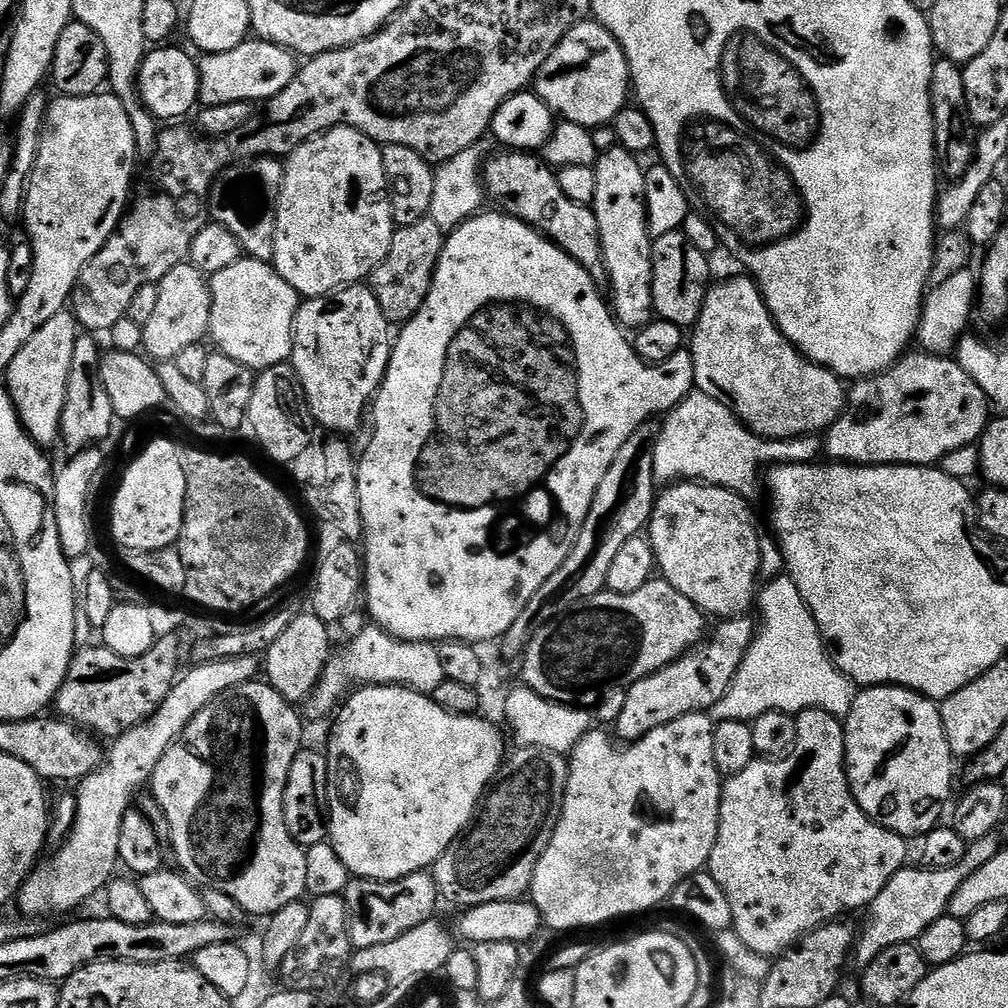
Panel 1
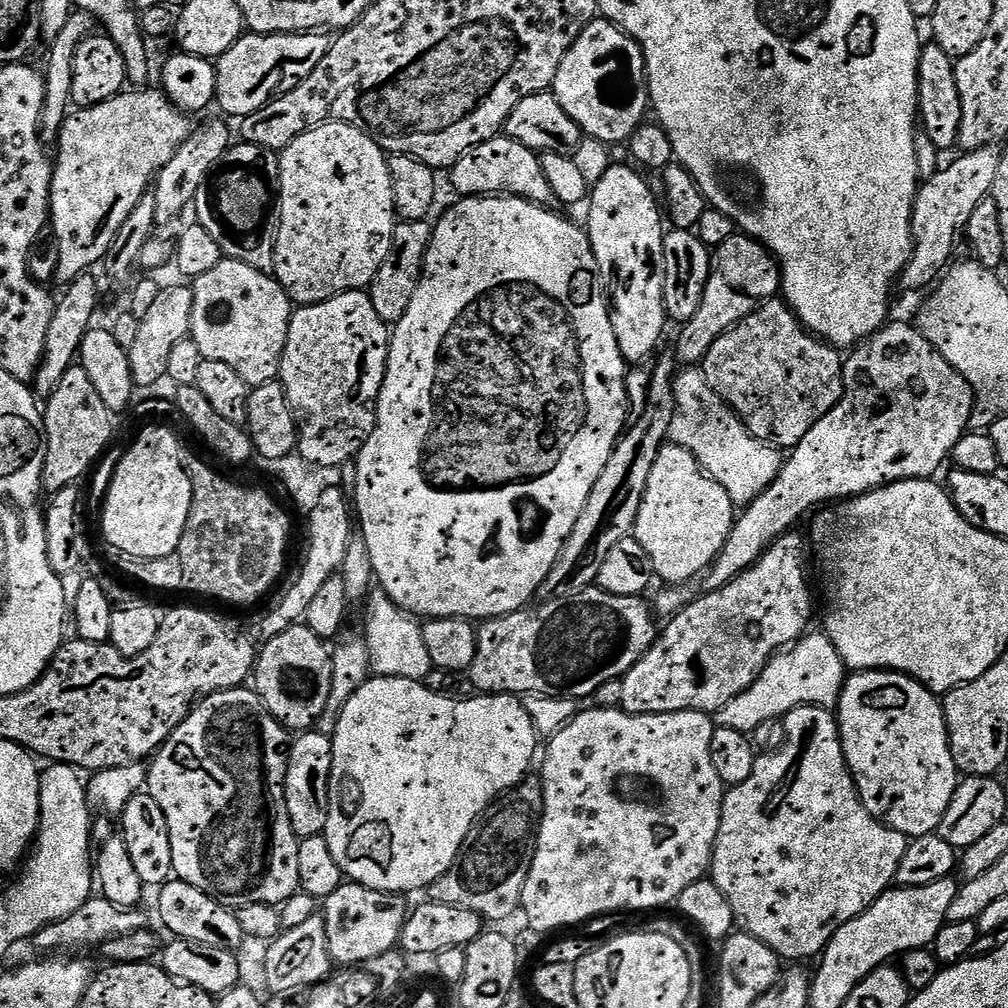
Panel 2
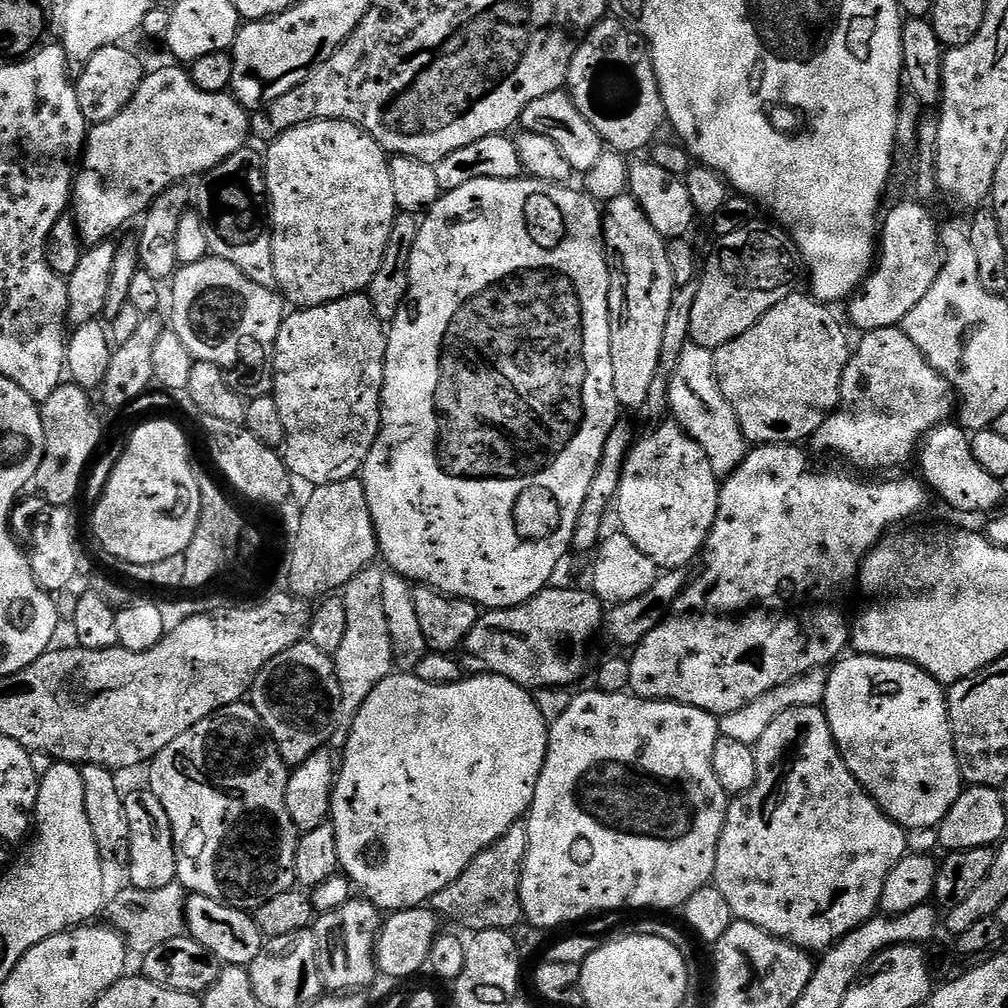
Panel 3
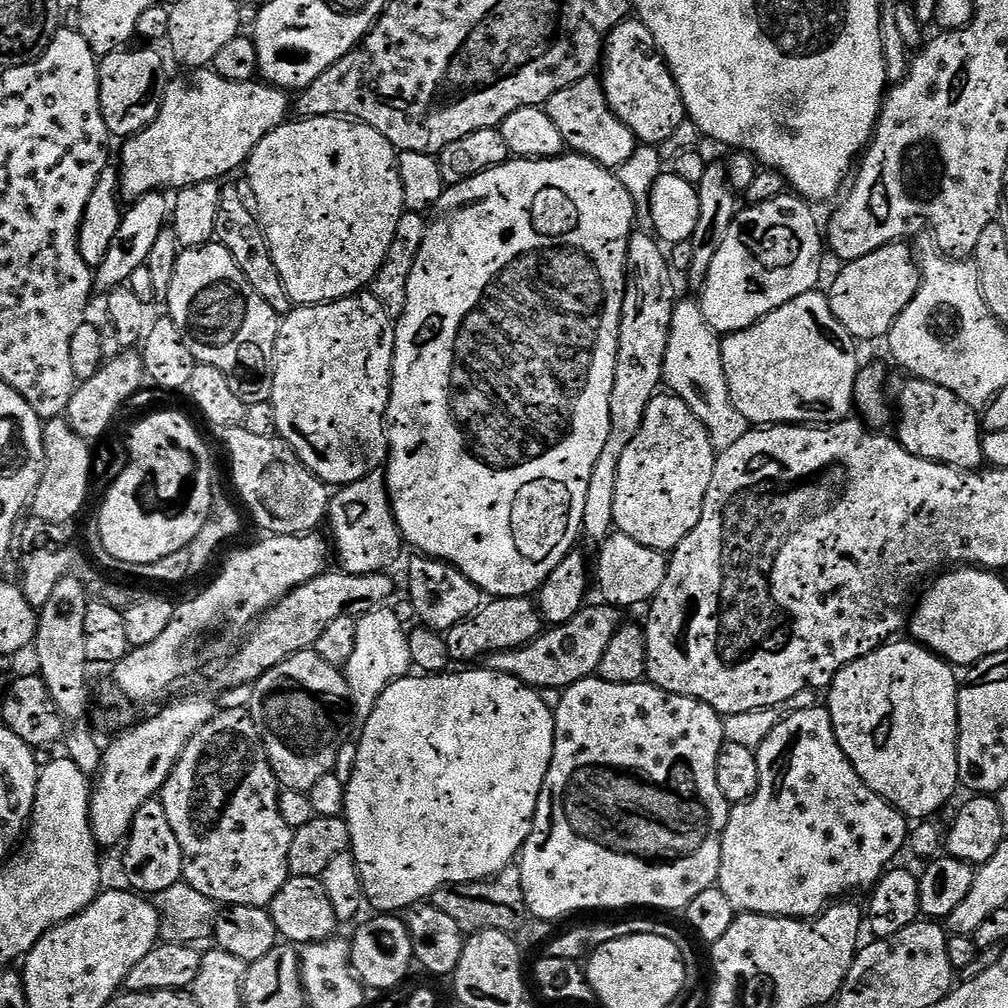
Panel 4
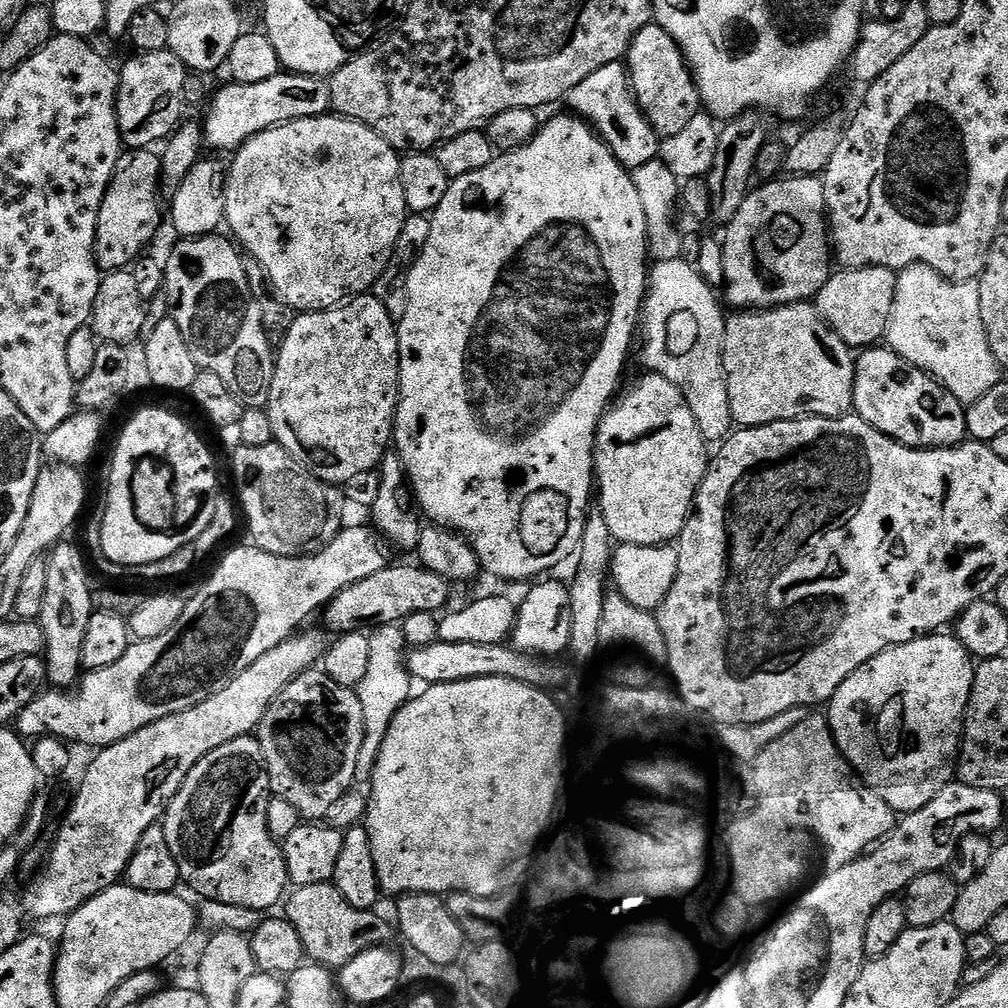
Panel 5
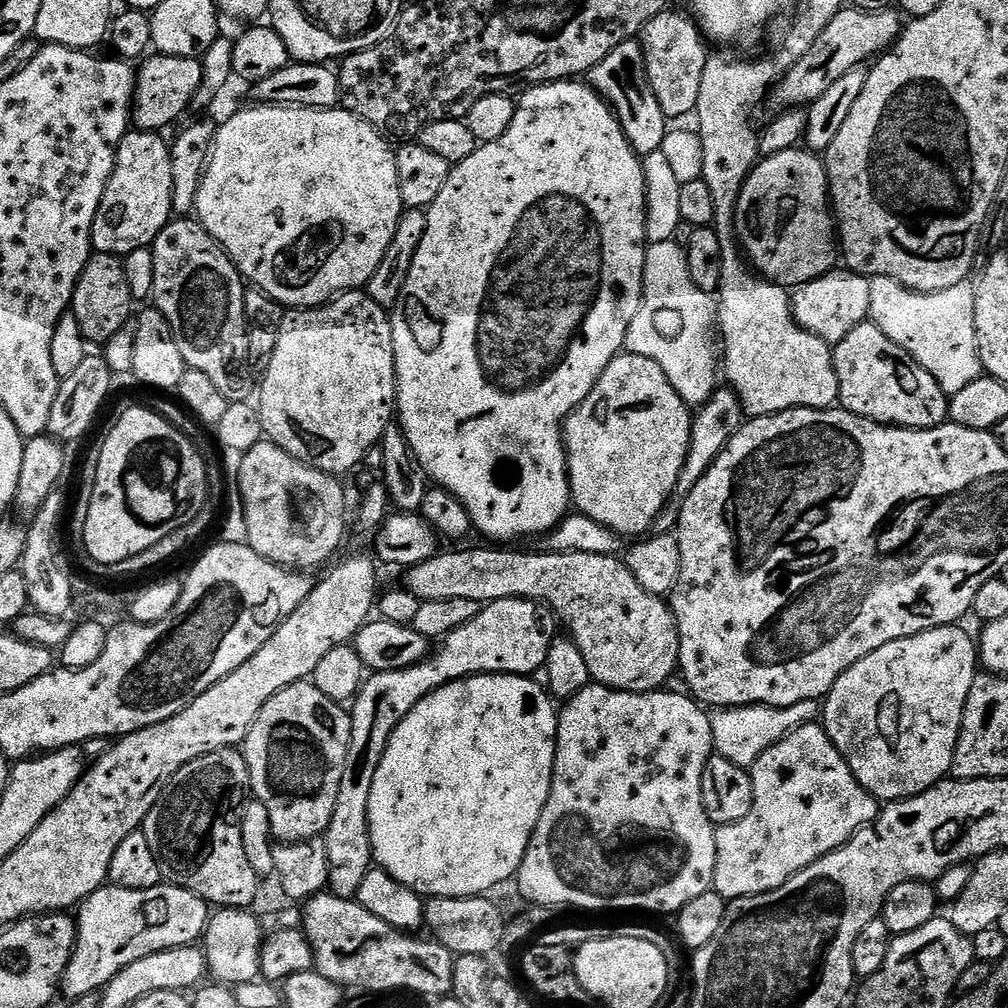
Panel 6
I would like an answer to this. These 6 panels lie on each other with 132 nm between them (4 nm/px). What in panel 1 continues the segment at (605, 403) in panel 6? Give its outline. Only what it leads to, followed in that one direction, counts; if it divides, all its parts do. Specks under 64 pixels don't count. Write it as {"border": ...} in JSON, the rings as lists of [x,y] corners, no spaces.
{"border":[[[672,482],[659,493],[652,505],[652,517],[646,525],[646,539],[652,545],[659,575],[678,594],[686,594],[690,602],[704,613],[705,617],[730,620],[745,615],[748,607],[753,607],[758,592],[756,575],[760,572],[760,536],[752,521],[749,501],[736,492],[716,488],[713,484],[699,482]]]}

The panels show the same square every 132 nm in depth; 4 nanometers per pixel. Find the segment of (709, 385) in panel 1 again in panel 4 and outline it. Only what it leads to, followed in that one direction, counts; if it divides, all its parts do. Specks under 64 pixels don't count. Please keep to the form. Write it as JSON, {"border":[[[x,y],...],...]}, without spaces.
{"border":[[[813,290],[786,302],[773,312],[767,312],[758,322],[754,322],[748,328],[743,328],[741,332],[729,332],[720,341],[720,358],[724,367],[726,382],[728,383],[728,393],[732,399],[732,404],[742,414],[742,418],[748,420],[752,426],[771,426],[773,424],[799,424],[801,422],[819,422],[820,424],[831,424],[835,420],[846,420],[853,415],[854,397],[856,394],[856,374],[858,363],[856,356],[852,353],[850,337],[845,332],[844,327],[834,318],[834,314],[828,305],[828,297],[823,291]]]}

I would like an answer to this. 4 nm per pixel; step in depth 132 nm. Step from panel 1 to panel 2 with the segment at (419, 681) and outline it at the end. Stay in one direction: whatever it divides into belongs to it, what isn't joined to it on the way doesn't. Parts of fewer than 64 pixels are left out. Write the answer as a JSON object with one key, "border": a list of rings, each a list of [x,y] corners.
{"border":[[[376,586],[366,597],[368,604],[368,626],[363,635],[368,644],[371,671],[377,676],[393,676],[407,680],[427,681],[432,673],[430,654],[422,638],[422,624],[413,613],[404,611],[392,601],[390,594]]]}

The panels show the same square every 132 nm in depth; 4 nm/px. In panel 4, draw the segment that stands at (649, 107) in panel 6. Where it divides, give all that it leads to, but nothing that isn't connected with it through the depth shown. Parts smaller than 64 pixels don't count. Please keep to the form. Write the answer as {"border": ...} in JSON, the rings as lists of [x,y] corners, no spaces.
{"border":[[[595,75],[574,82],[548,100],[546,111],[550,122],[558,126],[565,145],[575,155],[590,158],[609,170],[618,170],[634,154],[638,141],[633,132],[610,110],[604,97],[604,88]]]}

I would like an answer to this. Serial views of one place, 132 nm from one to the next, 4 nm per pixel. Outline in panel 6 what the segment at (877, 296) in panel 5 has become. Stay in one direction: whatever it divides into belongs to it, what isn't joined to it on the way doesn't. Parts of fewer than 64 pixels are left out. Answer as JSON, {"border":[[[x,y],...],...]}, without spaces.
{"border":[[[833,270],[805,284],[795,285],[790,292],[793,320],[800,328],[805,328],[810,334],[822,338],[829,346],[835,346],[838,342],[842,342],[842,338],[846,338],[846,334],[850,334],[850,330],[854,330],[854,326],[865,323],[869,319],[870,286],[868,281],[869,277],[860,276],[857,272]]]}

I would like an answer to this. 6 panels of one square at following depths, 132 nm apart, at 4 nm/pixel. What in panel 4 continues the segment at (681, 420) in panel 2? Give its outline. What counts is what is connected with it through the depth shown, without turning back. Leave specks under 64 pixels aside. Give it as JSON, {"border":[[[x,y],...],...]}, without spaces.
{"border":[[[695,299],[677,303],[668,322],[668,341],[664,346],[662,380],[667,391],[677,396],[700,419],[713,448],[723,450],[750,431],[750,425],[732,404],[720,358],[721,337],[712,331]]]}

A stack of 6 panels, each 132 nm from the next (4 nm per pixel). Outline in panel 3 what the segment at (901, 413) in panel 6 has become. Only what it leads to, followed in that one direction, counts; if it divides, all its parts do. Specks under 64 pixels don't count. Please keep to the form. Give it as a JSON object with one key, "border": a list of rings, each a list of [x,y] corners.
{"border":[[[945,422],[925,433],[918,449],[919,460],[921,472],[919,475],[923,483],[935,495],[937,492],[954,511],[992,514],[1005,503],[1005,481],[978,466],[972,453],[969,433],[961,428],[959,423]]]}

